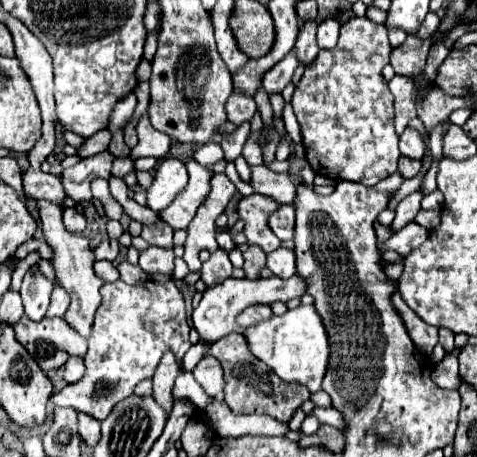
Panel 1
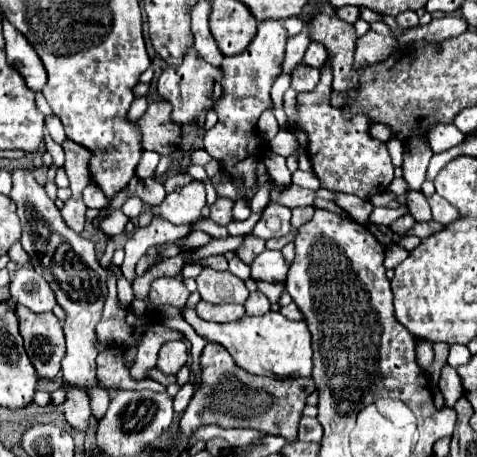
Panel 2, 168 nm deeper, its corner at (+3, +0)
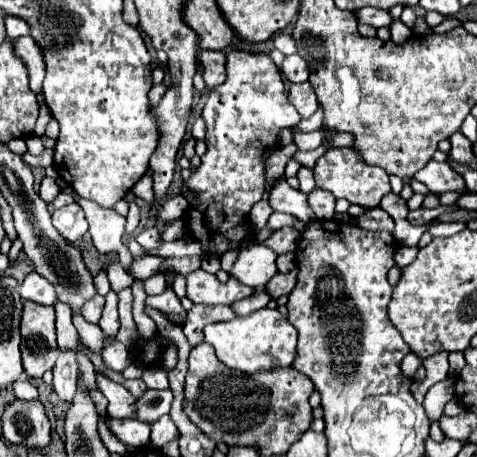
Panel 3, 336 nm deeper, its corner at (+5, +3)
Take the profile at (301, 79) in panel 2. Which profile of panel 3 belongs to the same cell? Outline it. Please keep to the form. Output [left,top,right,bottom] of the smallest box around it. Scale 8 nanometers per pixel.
[288,84,318,118]

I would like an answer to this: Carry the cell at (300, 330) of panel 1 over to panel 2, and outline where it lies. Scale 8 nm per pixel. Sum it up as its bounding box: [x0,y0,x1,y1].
[184,307,312,377]

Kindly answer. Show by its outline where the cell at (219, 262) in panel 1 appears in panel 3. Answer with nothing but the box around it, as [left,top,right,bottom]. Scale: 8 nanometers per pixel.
[186,268,254,306]

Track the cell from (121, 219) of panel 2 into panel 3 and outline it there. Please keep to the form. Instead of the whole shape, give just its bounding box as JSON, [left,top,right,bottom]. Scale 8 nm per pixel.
[76,198,132,268]

